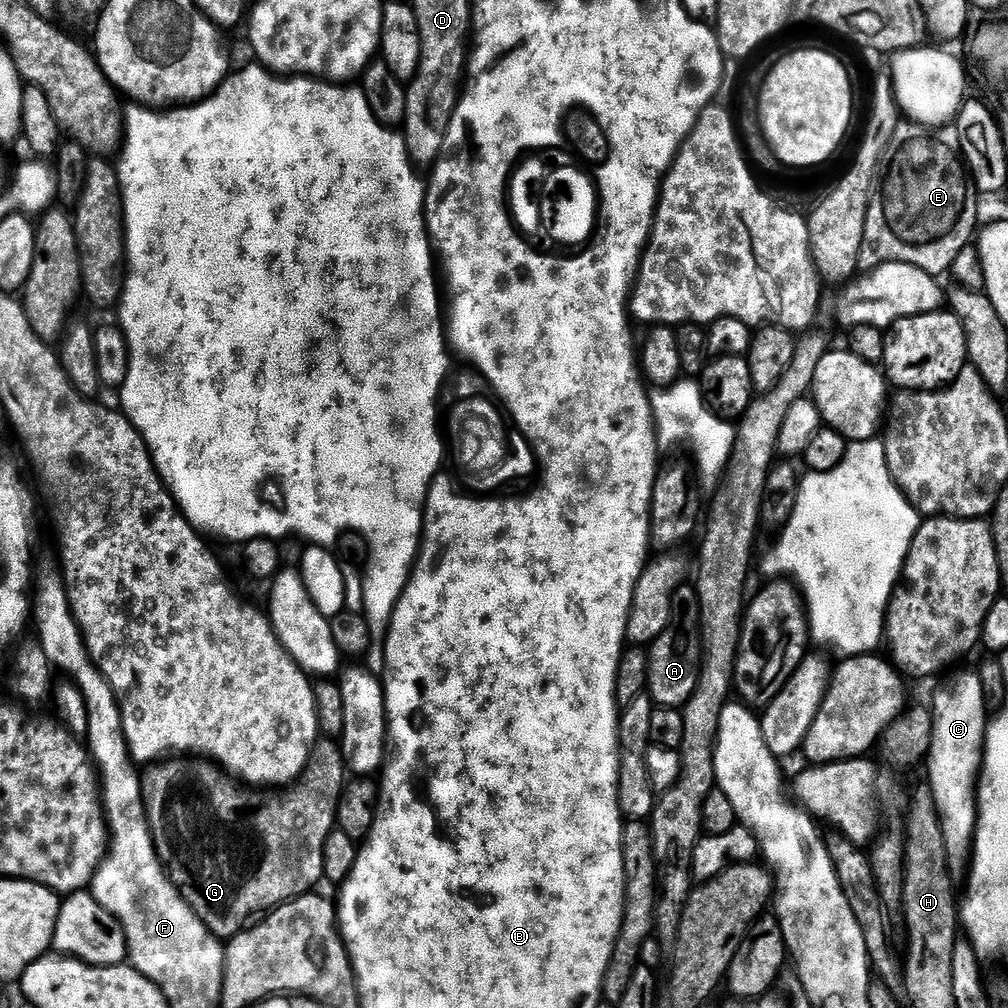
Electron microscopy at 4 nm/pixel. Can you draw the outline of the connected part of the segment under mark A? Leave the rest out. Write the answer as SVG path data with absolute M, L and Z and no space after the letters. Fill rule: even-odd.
M692 586L679 588L672 599L672 621L654 641L648 652L648 686L653 701L666 708L680 708L694 694L704 655L704 636L700 633L700 600Z

